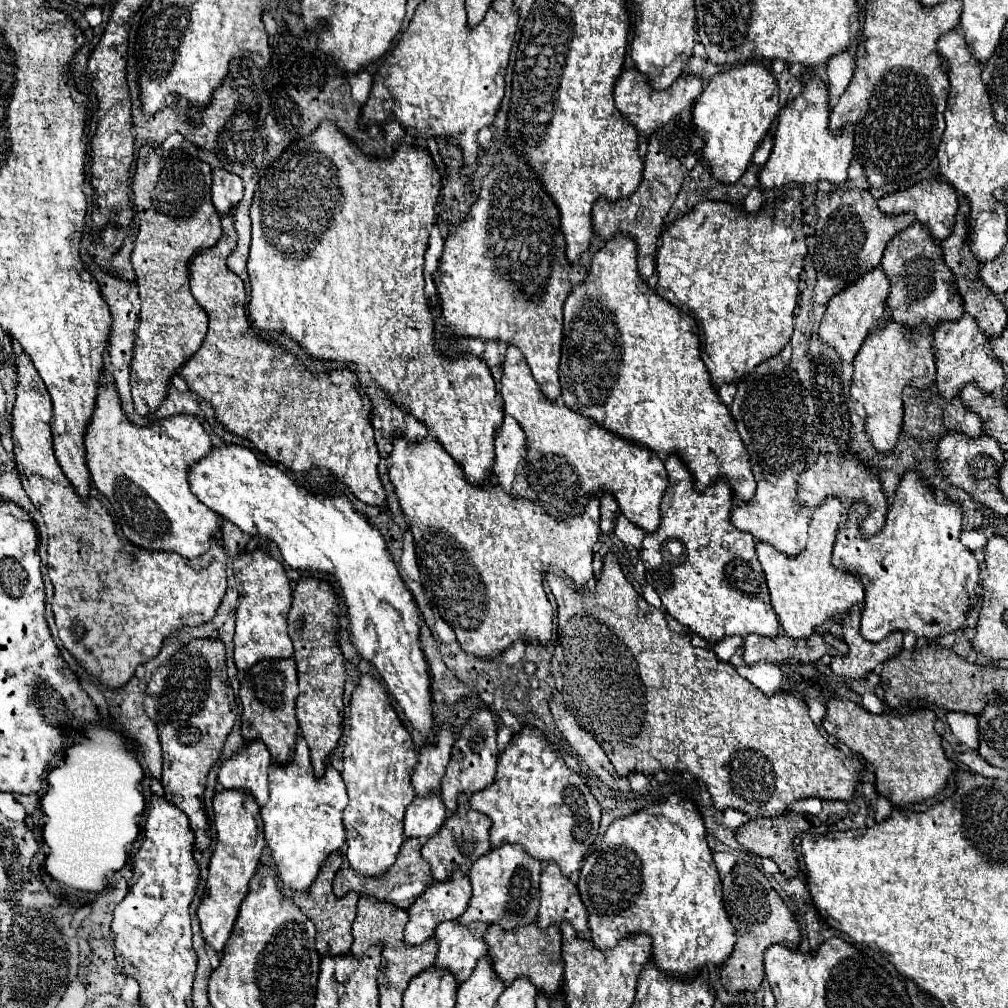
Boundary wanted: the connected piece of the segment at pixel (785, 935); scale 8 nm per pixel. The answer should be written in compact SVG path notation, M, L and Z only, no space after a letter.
M736 863L728 875L722 877L722 891L724 891L724 907L728 911L728 917L736 929L736 945L720 967L720 979L722 985L732 991L756 991L764 979L764 965L762 965L762 953L772 943L782 943L788 949L800 945L800 927L796 923L794 913L788 909L788 905L780 899L776 889L770 885L768 877L752 863Z

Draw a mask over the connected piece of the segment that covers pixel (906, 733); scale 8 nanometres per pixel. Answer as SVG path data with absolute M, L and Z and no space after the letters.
M832 697L826 701L826 717L822 727L828 735L850 747L852 753L874 765L876 791L880 795L890 799L894 805L908 805L940 793L954 771L954 763L944 755L942 737L936 733L934 721L936 715L930 709L918 709L906 715L872 715L850 699Z

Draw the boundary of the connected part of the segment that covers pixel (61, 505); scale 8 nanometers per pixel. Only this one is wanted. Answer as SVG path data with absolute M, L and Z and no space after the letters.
M20 351L16 353L16 373L18 373L18 385L16 385L16 403L14 403L14 409L12 409L12 437L14 437L14 459L16 459L16 469L18 469L18 475L20 475L20 481L22 481L22 487L24 491L28 493L30 501L40 509L44 521L46 521L46 527L48 527L48 575L52 579L52 585L54 585L54 601L52 601L52 611L54 611L54 619L56 619L56 627L58 627L58 635L64 643L64 647L82 663L82 667L94 675L100 683L108 685L108 687L120 687L124 683L130 681L130 677L134 675L136 667L146 663L150 657L154 657L160 647L162 647L162 639L166 635L172 635L174 629L178 627L192 627L192 625L200 625L200 623L206 623L214 617L224 593L226 593L226 553L224 553L224 547L218 543L218 539L212 539L212 545L210 545L210 551L206 551L206 555L200 555L198 559L182 559L182 555L174 555L172 551L146 551L146 549L140 549L140 547L134 547L134 543L130 543L116 527L114 519L112 519L112 505L110 501L98 491L90 491L90 495L86 499L82 499L76 489L72 487L72 483L68 481L68 477L64 475L62 467L58 465L56 457L54 457L54 451L52 451L52 431L50 431L50 419L52 419L52 401L50 401L50 395L46 391L46 385L42 383L36 367L32 365L32 359Z

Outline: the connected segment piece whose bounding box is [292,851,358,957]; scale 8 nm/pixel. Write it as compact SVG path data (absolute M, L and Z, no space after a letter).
M330 853L328 859L322 863L318 877L314 879L314 883L310 885L310 889L306 891L296 891L292 895L294 903L314 921L316 925L316 949L318 953L324 955L344 955L350 951L352 947L352 921L356 919L356 903L358 903L358 893L350 893L344 897L334 897L332 891L332 881L334 881L334 873L340 869L340 865L344 863L344 855L342 853Z

